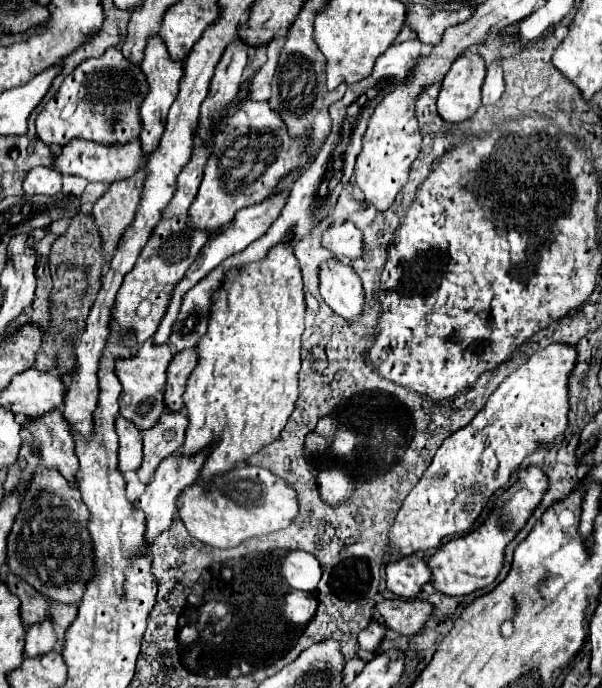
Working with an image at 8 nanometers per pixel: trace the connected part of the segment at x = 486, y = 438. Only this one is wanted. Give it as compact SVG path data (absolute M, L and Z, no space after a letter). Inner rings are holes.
M552 344L534 352L490 394L472 422L442 442L432 464L406 496L394 518L386 544L390 556L430 550L440 546L442 538L450 534L466 534L486 508L488 498L510 480L510 474L518 470L524 456L548 448L566 430L568 378L574 364L576 350L572 346Z

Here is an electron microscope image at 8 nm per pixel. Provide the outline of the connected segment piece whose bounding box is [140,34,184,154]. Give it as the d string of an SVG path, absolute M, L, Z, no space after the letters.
M152 34L148 38L148 44L146 44L146 50L144 50L144 60L142 60L142 70L148 78L148 84L150 84L150 92L146 96L146 100L142 102L142 108L140 108L140 116L142 116L142 134L140 134L140 142L142 142L142 148L146 154L150 154L152 150L156 150L162 134L164 134L164 126L166 126L166 116L168 116L168 110L172 106L172 102L176 100L176 94L178 94L178 84L180 84L180 78L184 76L184 68L182 68L182 62L178 60L172 60L168 50L166 50L166 44L162 40L160 34Z

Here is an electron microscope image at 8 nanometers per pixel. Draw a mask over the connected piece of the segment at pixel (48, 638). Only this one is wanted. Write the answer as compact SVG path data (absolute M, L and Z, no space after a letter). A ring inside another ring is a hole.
M38 622L36 626L26 628L26 646L24 652L28 658L42 656L50 652L56 644L56 634L54 634L54 622Z

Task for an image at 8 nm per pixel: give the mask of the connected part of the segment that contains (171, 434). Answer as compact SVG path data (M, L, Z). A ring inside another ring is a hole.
M164 412L156 426L142 432L144 458L140 470L136 470L142 484L148 484L154 476L158 464L184 442L184 432L188 426L188 418L182 412Z

